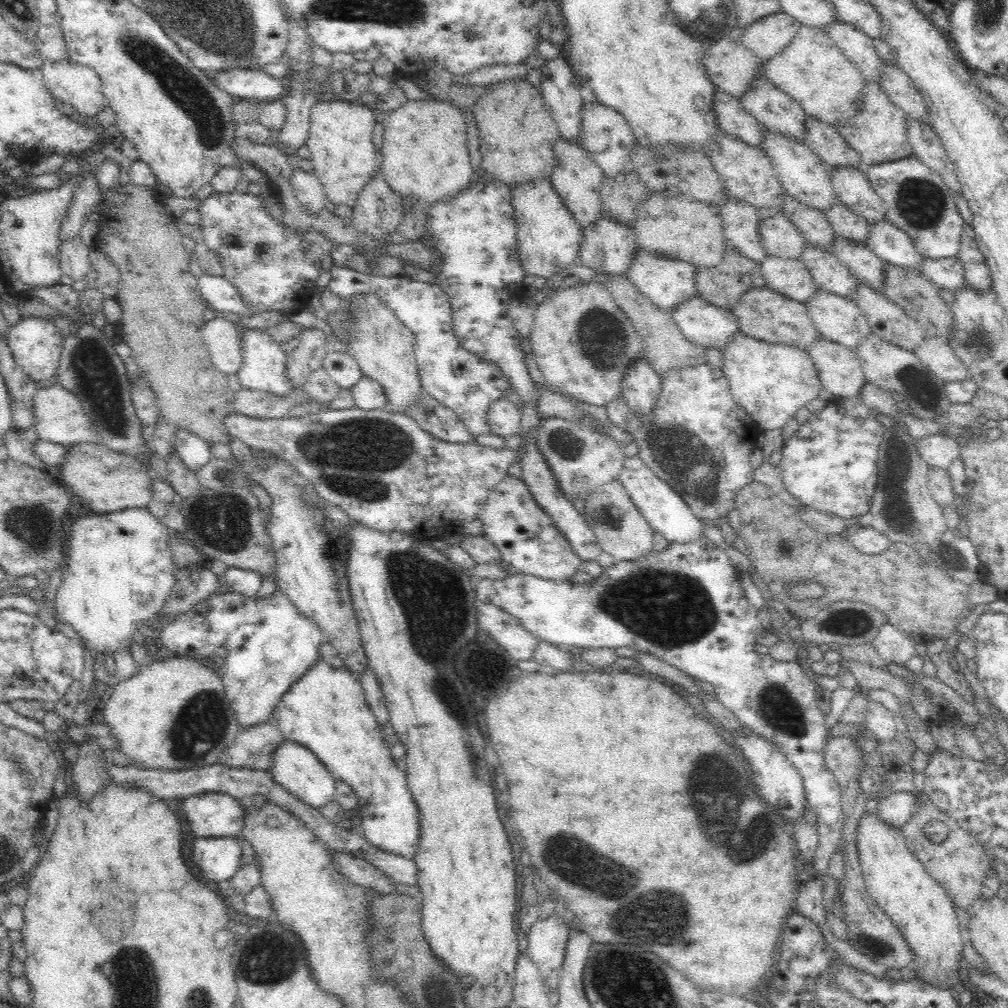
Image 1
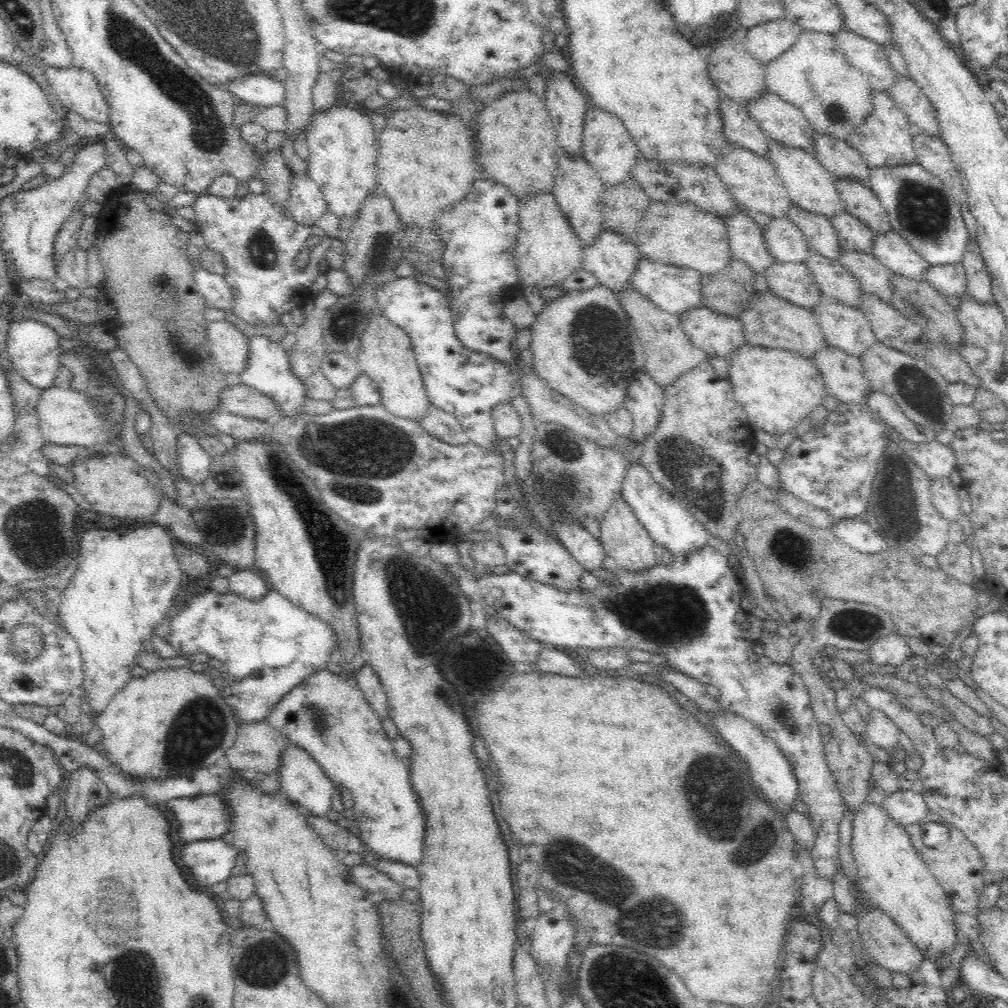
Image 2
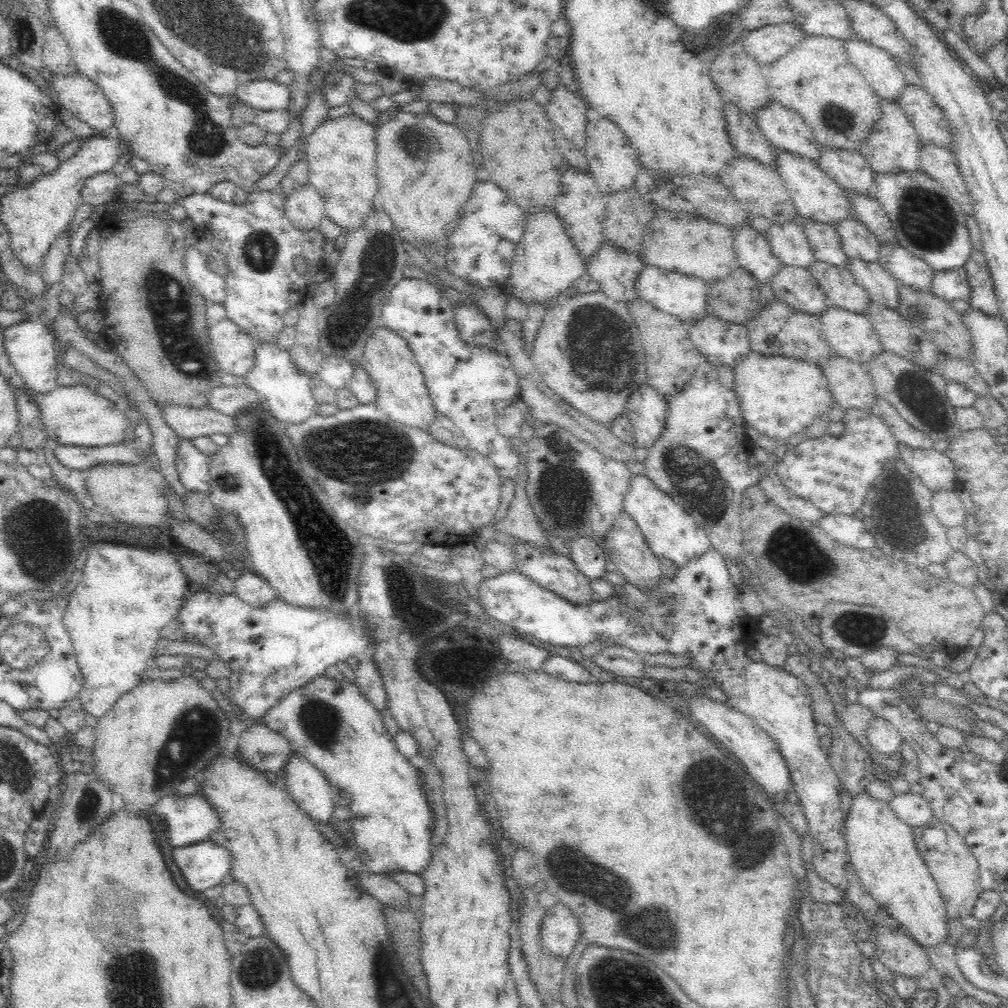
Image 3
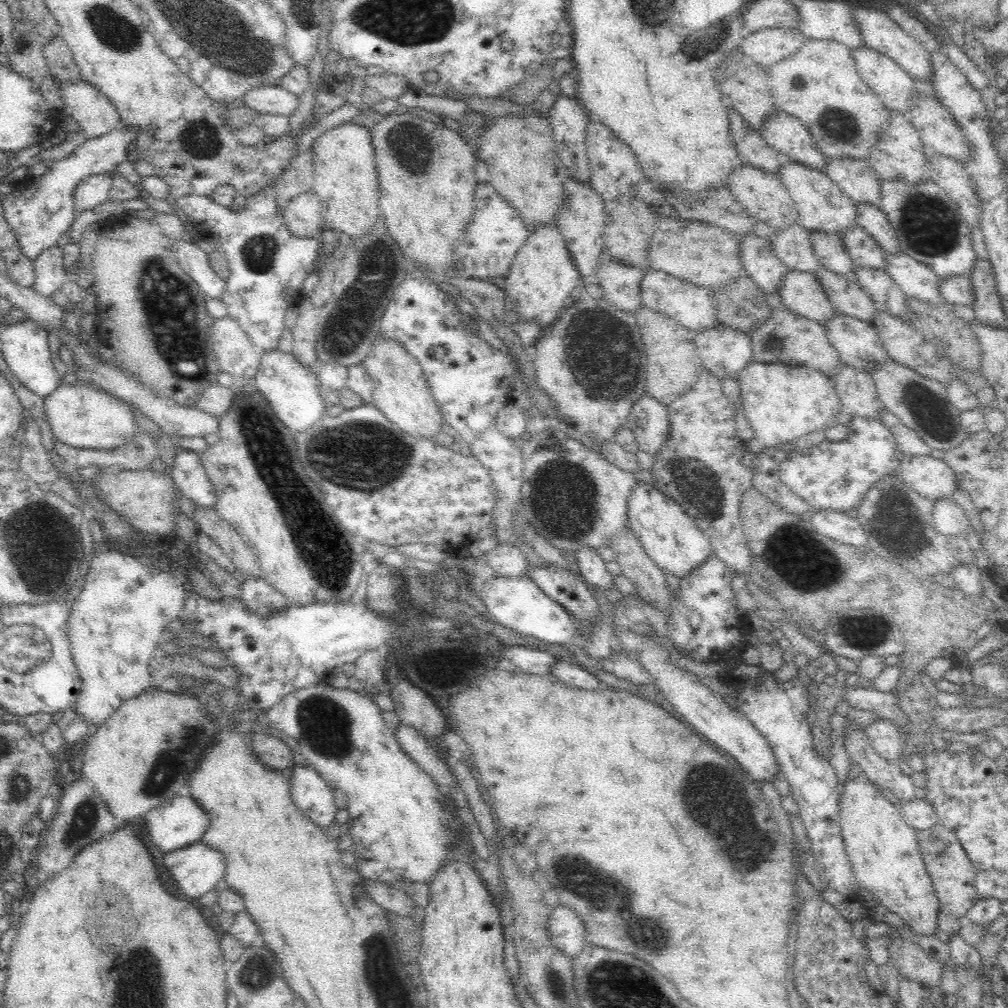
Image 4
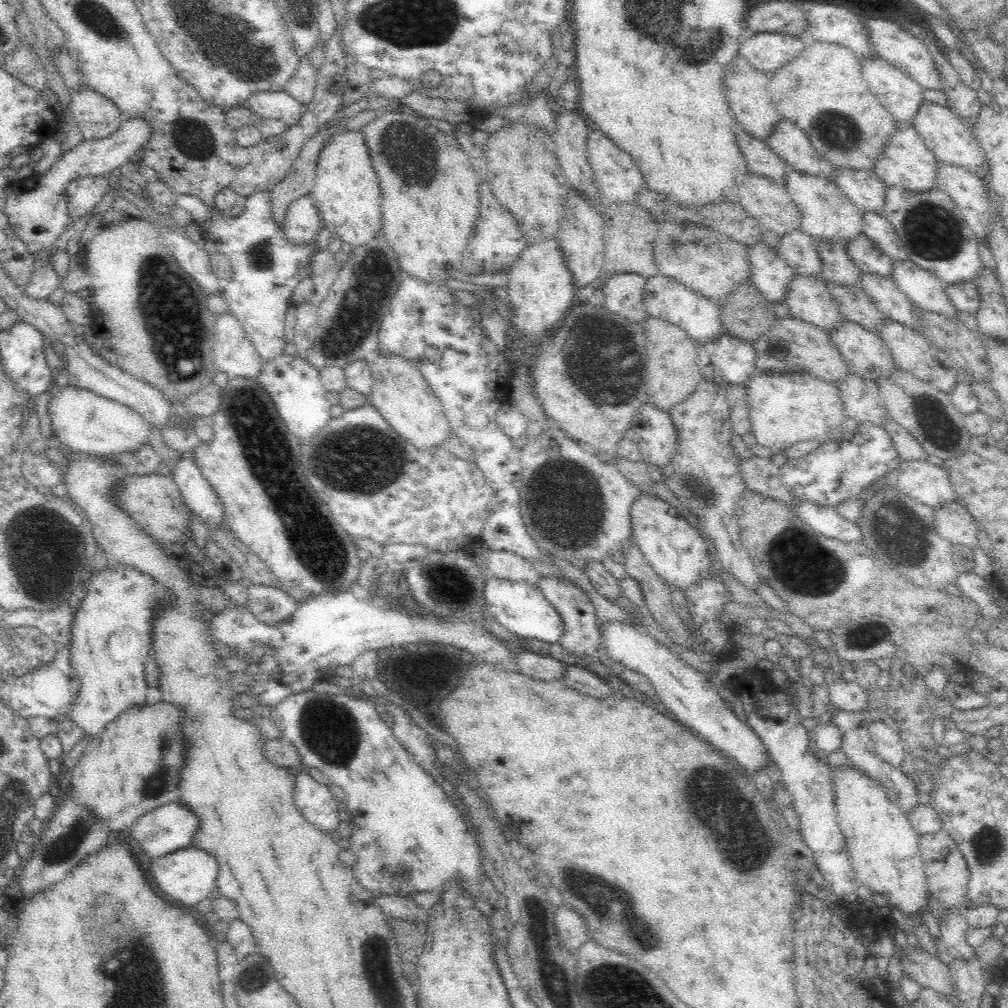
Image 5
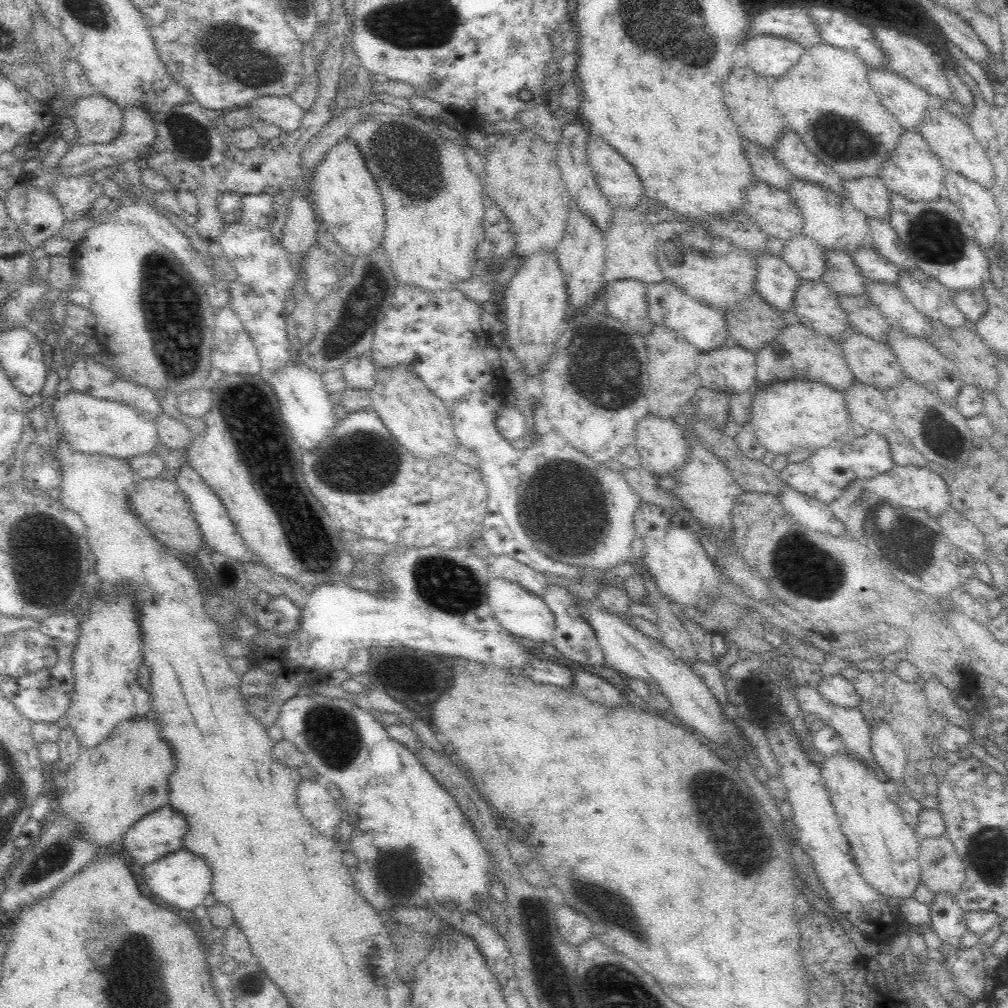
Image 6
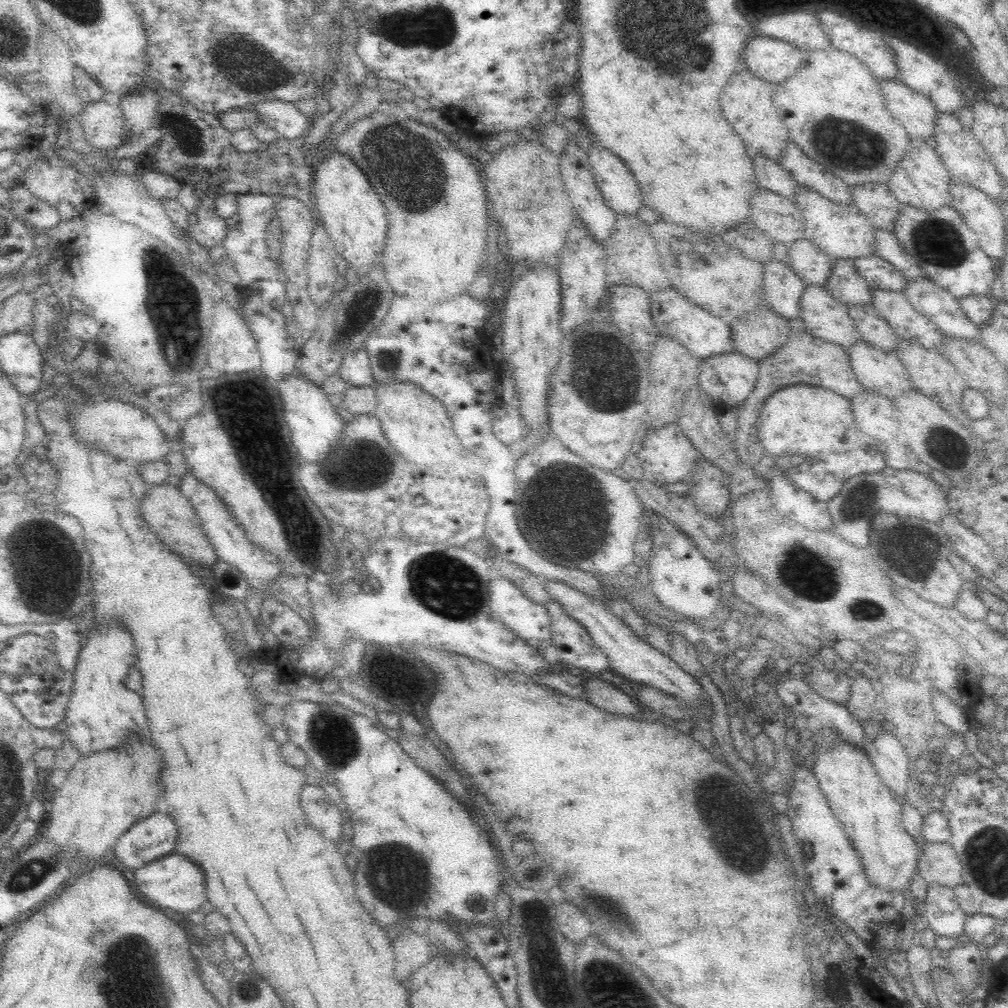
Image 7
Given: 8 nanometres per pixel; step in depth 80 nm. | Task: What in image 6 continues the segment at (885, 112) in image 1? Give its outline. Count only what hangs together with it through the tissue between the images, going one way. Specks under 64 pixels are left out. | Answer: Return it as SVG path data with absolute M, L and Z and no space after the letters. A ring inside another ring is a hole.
M906 131L900 137L900 148L883 164L879 176L885 182L888 190L900 194L912 201L929 201L942 198L944 193L945 168L941 160L932 153L928 143L919 132Z

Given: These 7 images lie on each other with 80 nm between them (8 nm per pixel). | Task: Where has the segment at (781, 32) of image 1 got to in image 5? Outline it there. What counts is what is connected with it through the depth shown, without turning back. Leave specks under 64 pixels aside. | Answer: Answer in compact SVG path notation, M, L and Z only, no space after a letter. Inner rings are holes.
M778 32L773 33L756 33L751 36L746 42L739 43L738 56L744 57L750 66L758 69L762 73L774 74L779 68L788 64L792 59L795 59L804 50L804 44L808 44L804 38L790 36Z

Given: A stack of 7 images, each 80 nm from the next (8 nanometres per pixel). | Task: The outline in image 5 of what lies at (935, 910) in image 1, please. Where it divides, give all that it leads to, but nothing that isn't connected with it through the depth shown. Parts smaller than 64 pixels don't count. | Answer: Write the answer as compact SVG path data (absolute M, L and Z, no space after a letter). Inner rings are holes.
M849 763L830 767L830 779L834 787L836 821L845 837L856 877L874 893L886 897L889 906L900 908L906 916L928 911L931 895L920 858L920 835L901 811L898 800L879 782Z

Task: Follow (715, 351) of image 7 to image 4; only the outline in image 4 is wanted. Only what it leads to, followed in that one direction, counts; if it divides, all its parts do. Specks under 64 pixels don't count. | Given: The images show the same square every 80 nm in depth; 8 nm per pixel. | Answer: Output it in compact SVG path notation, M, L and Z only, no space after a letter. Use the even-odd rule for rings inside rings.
M652 269L644 273L640 296L642 306L678 321L678 324L681 324L689 331L694 331L695 333L704 332L719 324L715 315L714 299L711 297L712 292L710 290L666 274L664 271Z

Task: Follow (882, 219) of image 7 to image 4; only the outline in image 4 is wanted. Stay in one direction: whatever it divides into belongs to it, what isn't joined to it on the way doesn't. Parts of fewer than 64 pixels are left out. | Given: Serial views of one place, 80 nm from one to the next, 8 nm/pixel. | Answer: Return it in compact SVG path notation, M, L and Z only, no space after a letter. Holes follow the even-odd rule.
M830 159L825 164L825 173L854 204L878 207L881 203L881 178L868 162L856 159Z

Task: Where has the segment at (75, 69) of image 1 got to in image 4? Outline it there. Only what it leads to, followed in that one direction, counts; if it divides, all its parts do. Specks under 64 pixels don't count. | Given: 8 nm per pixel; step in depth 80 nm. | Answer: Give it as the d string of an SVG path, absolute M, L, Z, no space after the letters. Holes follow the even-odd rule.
M86 81L62 83L62 112L71 116L89 138L105 135L120 126L118 109L108 97Z

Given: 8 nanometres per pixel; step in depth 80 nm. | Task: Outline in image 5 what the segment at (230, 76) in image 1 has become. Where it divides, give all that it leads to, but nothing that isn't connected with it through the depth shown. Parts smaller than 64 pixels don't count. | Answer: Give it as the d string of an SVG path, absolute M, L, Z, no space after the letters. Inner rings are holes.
M260 91L252 95L246 105L256 114L257 119L276 119L284 122L287 127L294 126L299 123L304 105L298 102L292 95L286 91Z

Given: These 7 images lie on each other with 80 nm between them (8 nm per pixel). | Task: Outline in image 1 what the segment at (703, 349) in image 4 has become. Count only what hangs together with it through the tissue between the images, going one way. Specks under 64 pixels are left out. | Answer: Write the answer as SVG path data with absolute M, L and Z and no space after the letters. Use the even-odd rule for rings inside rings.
M699 295L681 302L670 313L681 333L700 348L722 352L739 331L738 321L729 310L716 307Z

